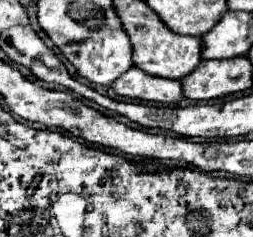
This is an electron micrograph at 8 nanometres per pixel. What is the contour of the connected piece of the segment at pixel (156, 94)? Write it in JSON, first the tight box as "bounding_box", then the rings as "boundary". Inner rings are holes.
{"bounding_box":[112,67,184,103],"boundary":[[[132,67],[124,77],[118,77],[112,85],[112,91],[120,97],[138,99],[138,101],[154,101],[154,103],[174,103],[184,99],[180,81],[152,77],[136,67]]]}

